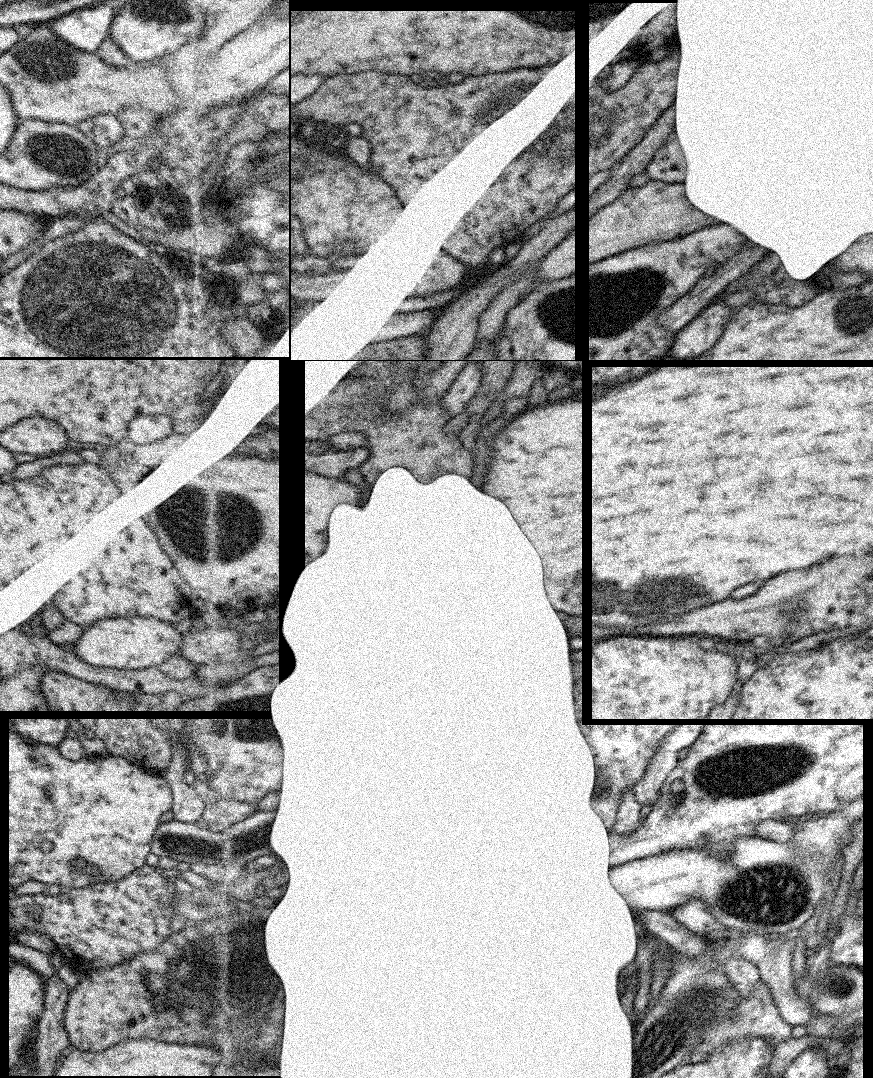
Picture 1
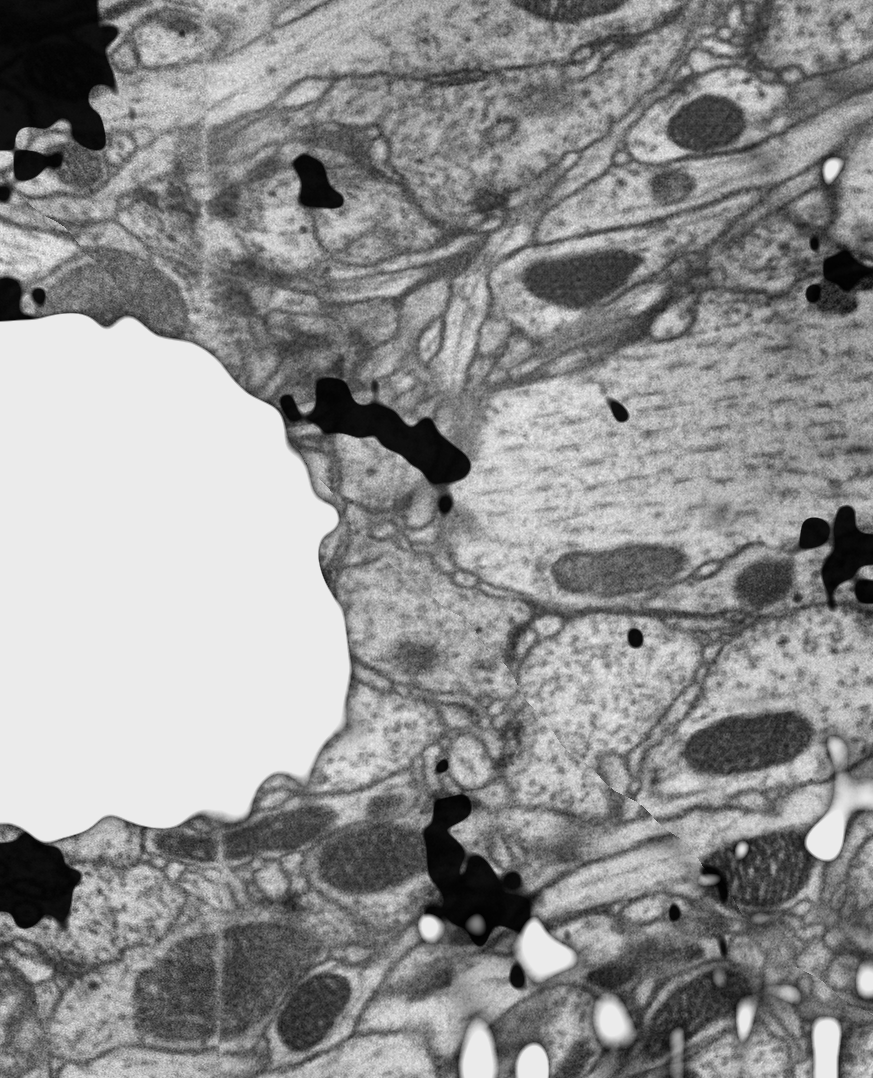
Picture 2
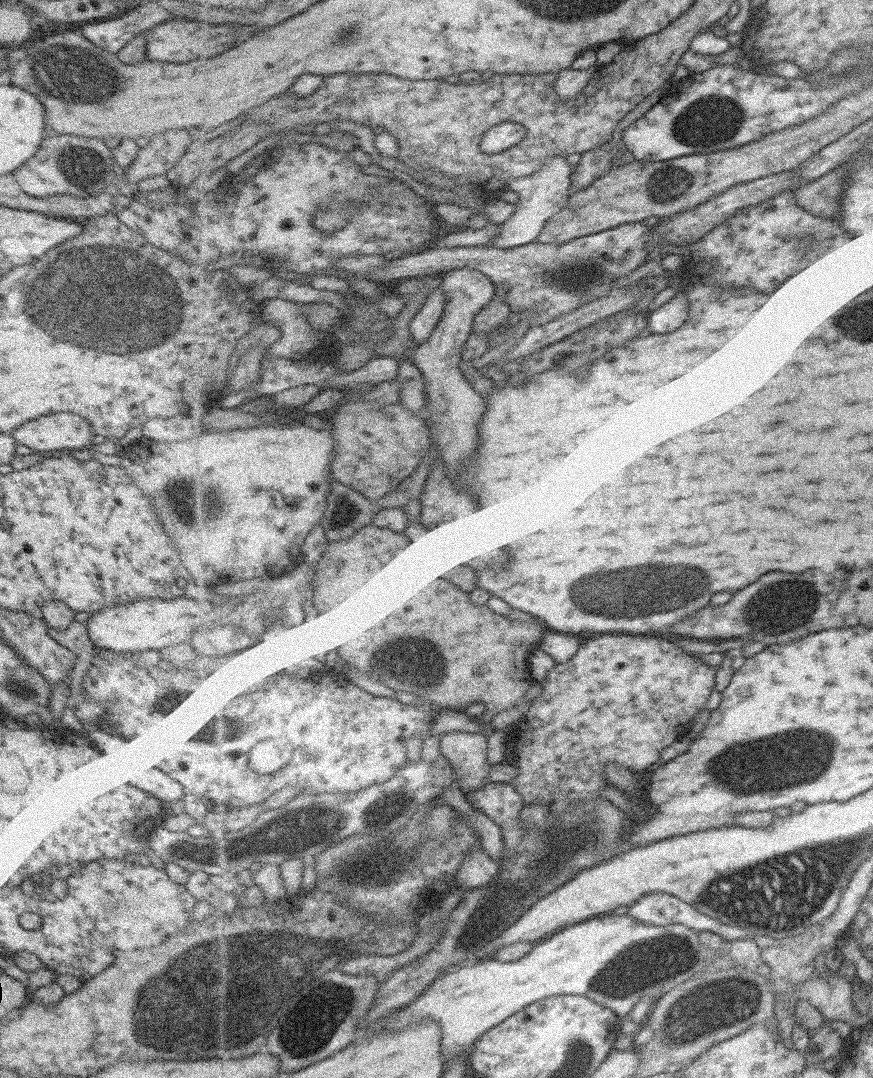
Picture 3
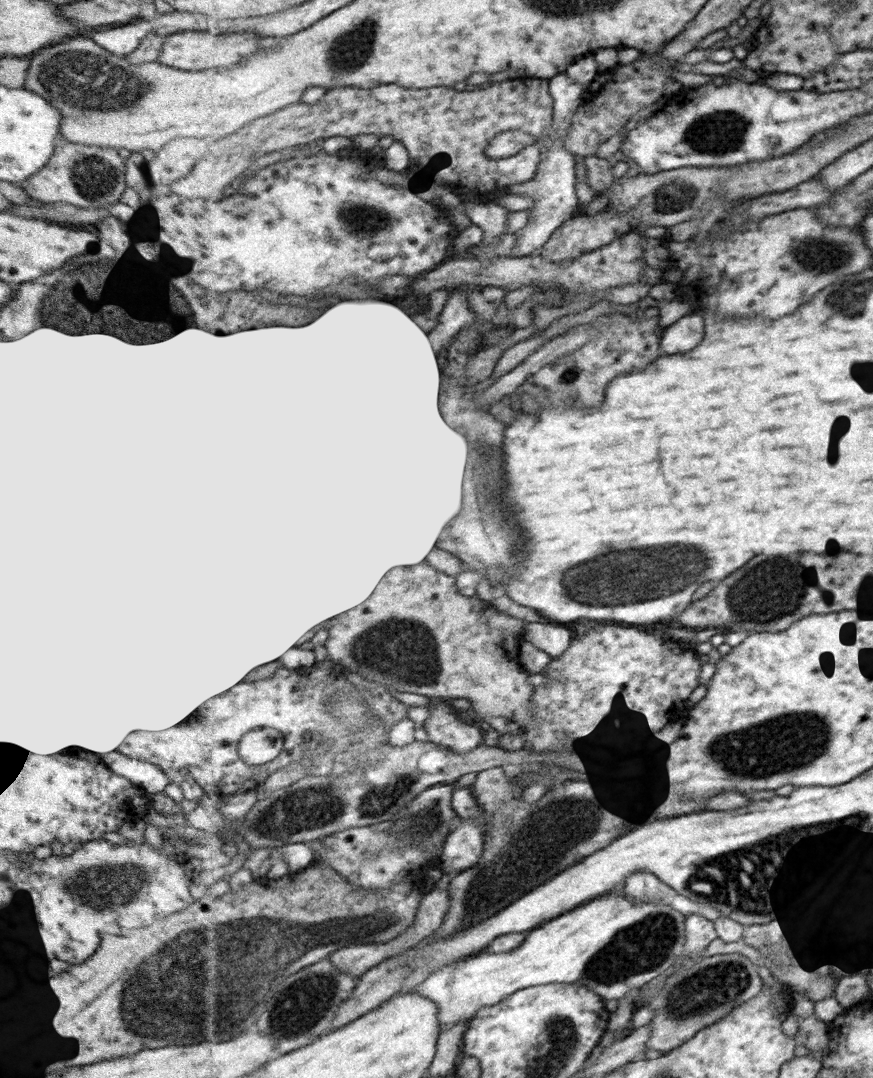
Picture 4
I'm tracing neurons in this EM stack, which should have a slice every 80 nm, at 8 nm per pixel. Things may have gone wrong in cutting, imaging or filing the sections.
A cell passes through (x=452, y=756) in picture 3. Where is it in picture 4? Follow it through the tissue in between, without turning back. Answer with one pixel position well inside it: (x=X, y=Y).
(x=445, y=729)

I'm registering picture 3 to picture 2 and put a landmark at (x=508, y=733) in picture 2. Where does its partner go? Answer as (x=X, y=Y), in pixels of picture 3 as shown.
(x=507, y=736)

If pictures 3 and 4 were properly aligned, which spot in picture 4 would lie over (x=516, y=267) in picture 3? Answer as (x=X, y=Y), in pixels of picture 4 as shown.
(x=524, y=279)

